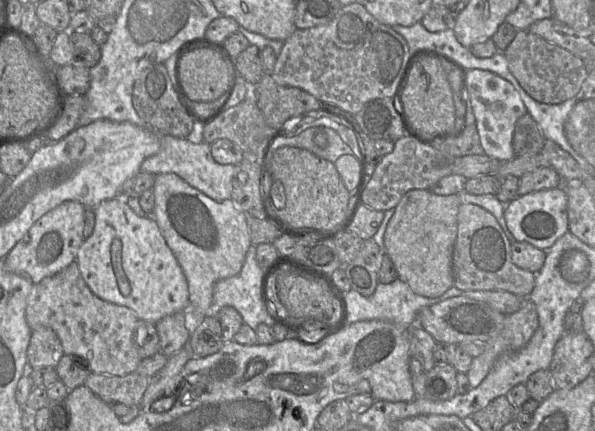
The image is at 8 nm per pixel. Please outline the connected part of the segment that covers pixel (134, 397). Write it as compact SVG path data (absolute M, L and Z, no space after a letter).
M133 372L125 376L112 376L90 373L84 386L89 388L105 403L121 403L139 406L150 383L150 378Z

